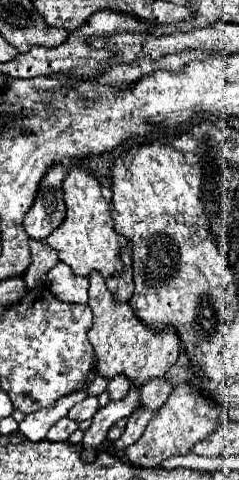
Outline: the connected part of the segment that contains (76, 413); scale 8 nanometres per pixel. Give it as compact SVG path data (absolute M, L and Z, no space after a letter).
M87 397L81 403L77 403L75 407L71 407L67 417L73 421L85 421L85 419L91 419L95 411L97 411L97 397Z

